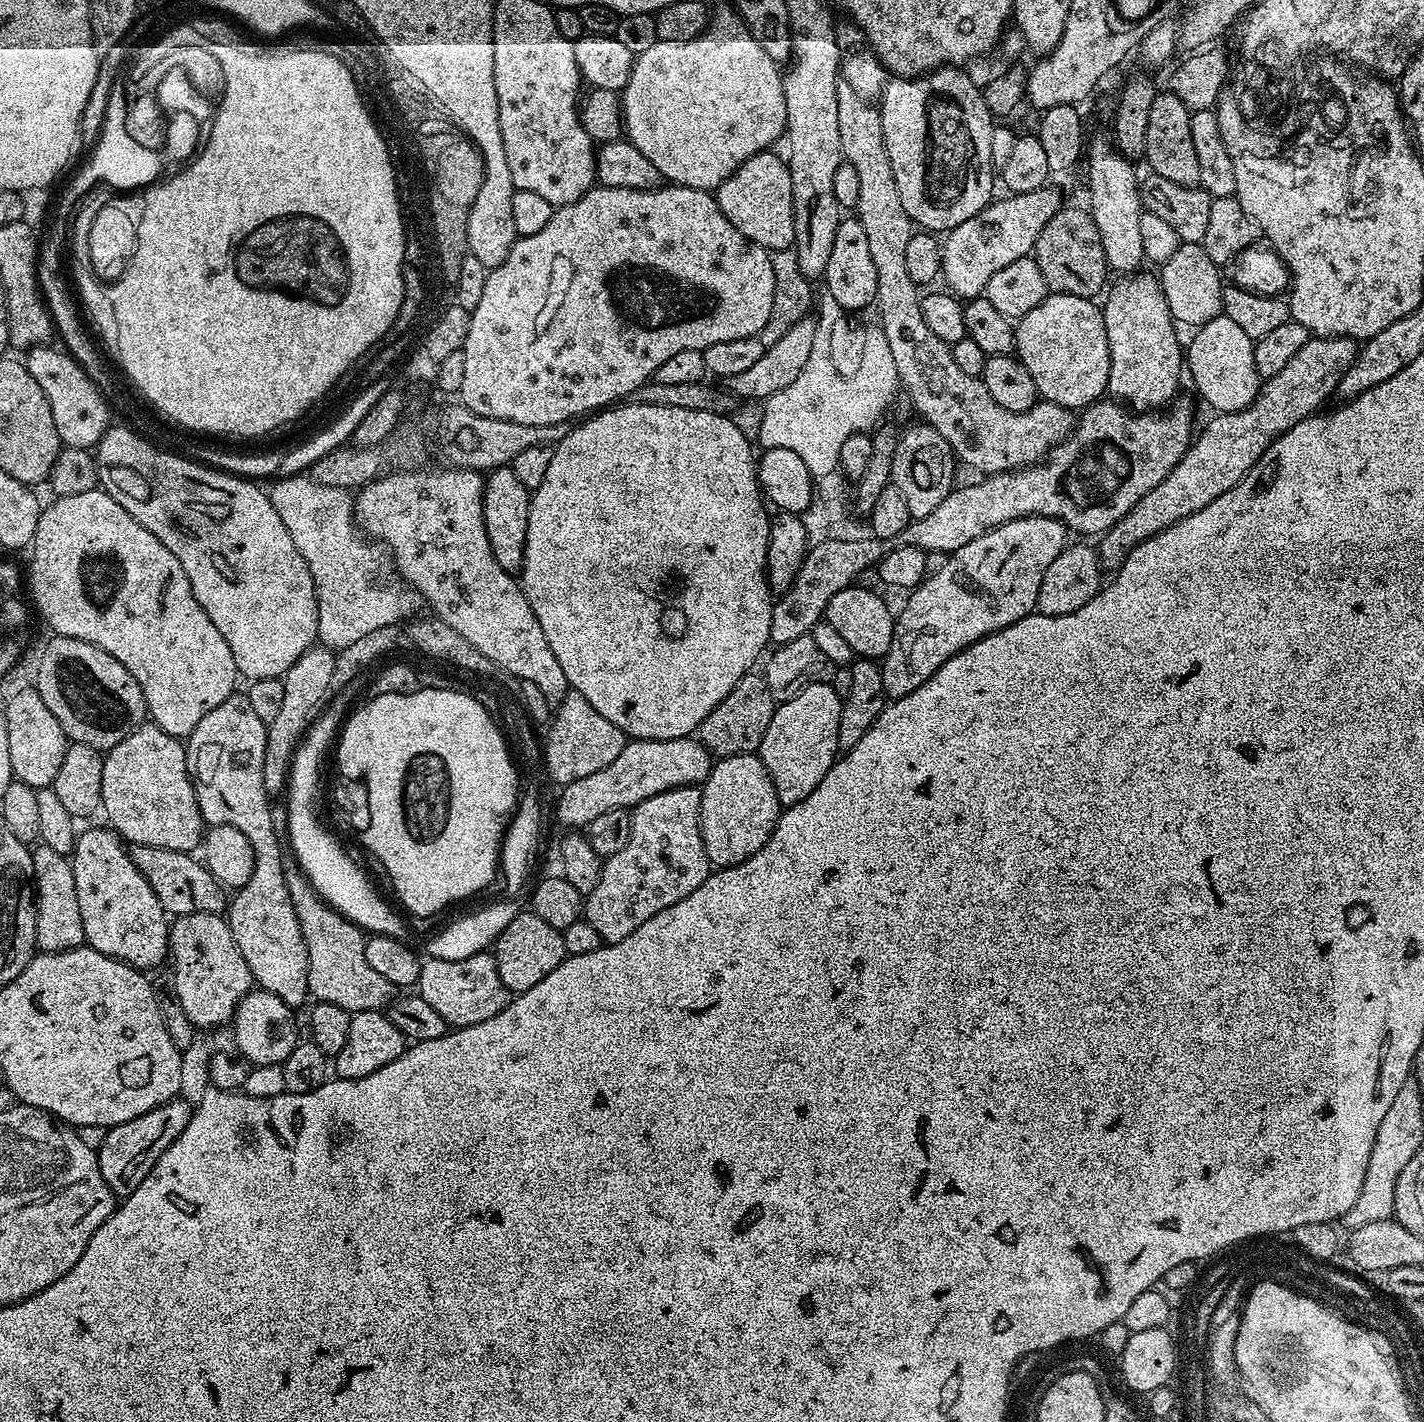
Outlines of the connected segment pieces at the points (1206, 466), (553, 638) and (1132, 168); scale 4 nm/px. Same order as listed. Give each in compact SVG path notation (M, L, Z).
M1347 336L1310 338L1278 374L1263 381L1250 407L1240 412L1213 415L1213 420L1201 432L1199 429L1178 466L1174 466L1174 470L1170 470L1170 474L1166 474L1166 478L1162 478L1162 482L1158 482L1158 486L1142 497L1114 527L1103 533L1101 540L1104 541L1098 544L1101 565L1105 569L1119 569L1134 546L1174 526L1174 522L1190 518L1190 514L1198 514L1198 510L1206 510L1214 498L1222 498L1226 490L1241 484L1250 469L1263 461L1265 450L1276 437L1289 432L1308 416L1317 415L1327 405L1324 403L1328 395L1331 397L1335 393L1357 355L1357 341L1349 340Z
M621 403L619 406L609 406L597 411L591 417L592 424L580 422L569 431L566 438L562 438L552 448L552 464L546 469L546 478L542 486L538 486L532 493L530 502L530 518L526 526L526 550L524 551L524 570L522 573L522 587L526 594L526 602L530 602L530 610L534 610L534 618L538 618L538 626L542 626L542 634L546 634L546 642L550 642L550 650L554 650L554 658L562 665L562 671L566 674L571 691L582 694L602 718L606 718L615 728L622 730L625 737L633 740L673 740L683 736L692 736L699 729L700 723L738 686L740 679L747 672L753 671L756 659L760 655L765 655L764 647L770 644L770 618L772 617L772 606L774 603L774 593L768 586L768 573L766 571L766 554L768 553L768 526L770 523L769 513L764 513L766 509L765 501L756 478L757 461L752 460L752 448L748 445L748 440L744 437L744 432L735 424L728 420L727 415L718 412L703 412L702 410L686 410L685 408L671 408L670 406L654 406L653 404L629 404Z
M1111 139L1096 140L1087 145L1088 200L1098 226L1098 238L1102 238L1102 250L1106 254L1109 269L1116 274L1132 274L1145 263L1138 218L1142 211L1140 199L1141 181L1136 180L1137 165L1121 154Z

